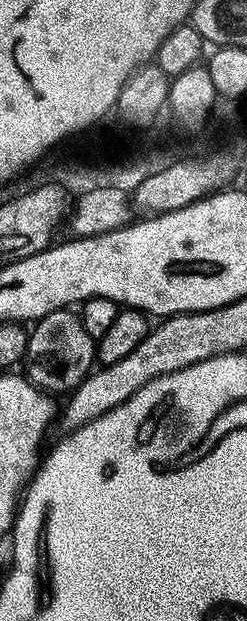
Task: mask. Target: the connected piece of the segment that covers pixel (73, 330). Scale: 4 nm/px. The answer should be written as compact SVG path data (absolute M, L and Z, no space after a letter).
M68 307L55 309L35 322L28 334L26 376L41 389L56 395L77 389L88 378L88 374L93 372L97 360L97 342L86 331L83 316L79 312L72 312L76 311Z

